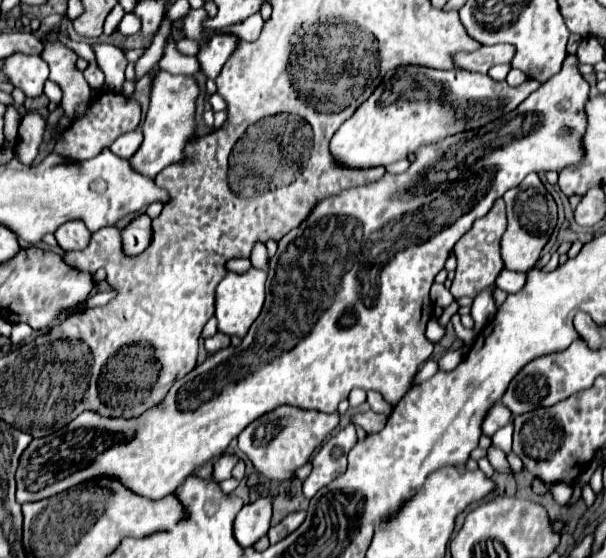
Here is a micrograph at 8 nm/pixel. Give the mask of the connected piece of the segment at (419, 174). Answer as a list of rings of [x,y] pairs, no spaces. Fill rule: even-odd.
[[[562,68],[500,120],[422,146],[404,174],[386,174],[380,182],[344,190],[316,204],[312,214],[278,242],[278,252],[270,260],[264,308],[238,348],[228,346],[208,354],[200,366],[172,384],[164,404],[138,418],[104,418],[98,412],[84,412],[62,430],[32,440],[16,470],[16,502],[44,500],[96,476],[116,478],[132,492],[156,500],[176,492],[196,468],[222,456],[230,440],[250,422],[282,404],[330,414],[348,398],[350,390],[362,388],[380,392],[396,406],[434,350],[434,344],[426,338],[426,324],[434,308],[428,294],[434,276],[444,268],[454,244],[472,222],[482,218],[508,188],[518,186],[530,172],[560,170],[584,158],[582,138],[588,118],[586,112],[582,116],[580,100],[586,102],[588,94],[590,86],[584,76],[572,68]],[[540,94],[546,96],[546,108],[552,106],[558,114],[570,114],[568,122],[572,124],[544,124],[544,114],[536,110],[534,102]]]

